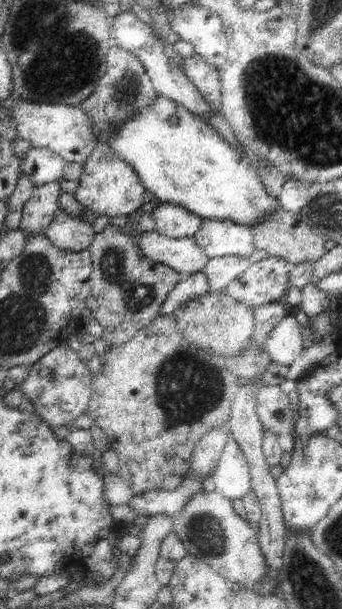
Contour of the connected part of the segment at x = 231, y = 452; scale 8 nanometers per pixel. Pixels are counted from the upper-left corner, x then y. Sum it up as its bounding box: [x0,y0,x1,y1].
[210,433,252,501]

